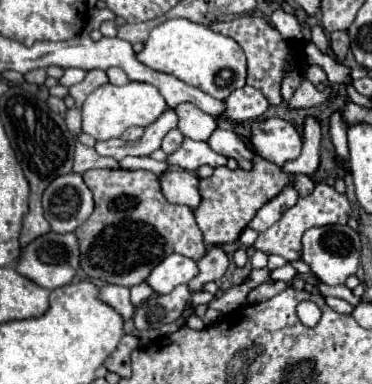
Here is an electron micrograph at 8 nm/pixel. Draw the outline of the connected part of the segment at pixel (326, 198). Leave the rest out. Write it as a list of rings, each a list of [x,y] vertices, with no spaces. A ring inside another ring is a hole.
[[[318,184],[310,196],[298,198],[298,202],[292,208],[288,208],[274,226],[270,226],[266,232],[262,232],[252,248],[262,250],[266,254],[280,254],[288,262],[298,260],[300,258],[300,238],[308,228],[328,226],[328,224],[346,224],[350,218],[350,212],[352,212],[352,206],[344,194],[338,194],[332,186]]]

